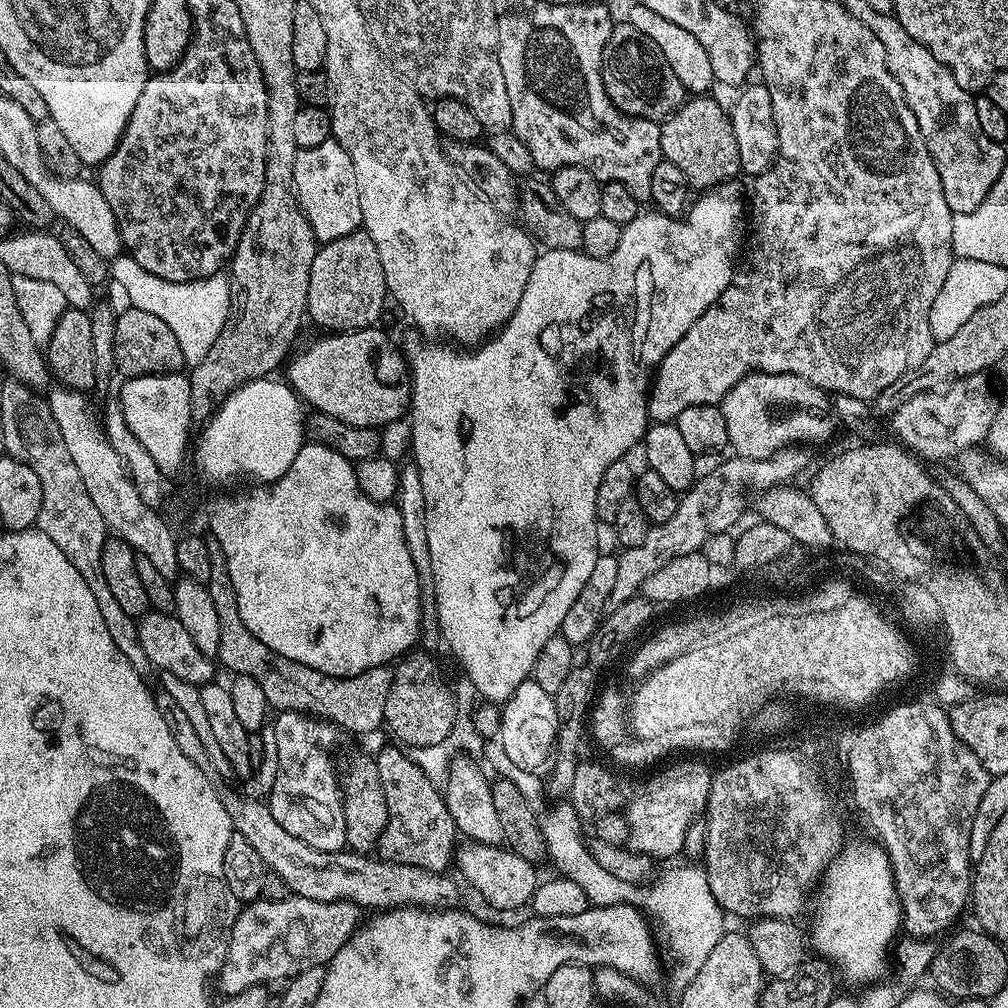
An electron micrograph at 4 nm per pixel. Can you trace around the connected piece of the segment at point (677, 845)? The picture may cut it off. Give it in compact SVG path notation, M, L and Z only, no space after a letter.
M676 764L666 769L648 789L640 790L626 805L627 847L651 858L679 857L688 828L697 823L698 817L708 807L711 785L712 772L704 764Z

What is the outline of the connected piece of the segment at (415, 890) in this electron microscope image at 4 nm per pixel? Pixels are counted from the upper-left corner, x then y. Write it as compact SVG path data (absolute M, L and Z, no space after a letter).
M225 795L223 802L232 819L235 835L246 838L246 842L254 846L254 851L262 858L268 871L278 874L293 896L314 898L318 902L348 900L362 910L386 910L405 906L452 910L459 905L456 903L460 900L461 885L456 885L451 880L451 875L381 860L375 855L362 852L314 850L314 846L302 842L302 838L294 838L294 834L278 826L278 818L274 818L263 799L247 800L244 796Z

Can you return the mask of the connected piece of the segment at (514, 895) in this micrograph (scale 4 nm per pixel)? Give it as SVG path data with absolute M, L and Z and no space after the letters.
M468 842L455 853L454 864L455 867L460 867L460 872L464 875L463 883L473 888L486 903L492 908L497 908L500 912L512 912L515 908L531 905L532 896L538 885L538 877L536 878L537 865L526 858L519 857L518 854L512 852L507 847L497 846L495 844L478 844L475 842Z

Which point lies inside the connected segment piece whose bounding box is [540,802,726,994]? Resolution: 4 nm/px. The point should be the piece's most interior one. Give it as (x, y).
(689, 917)

